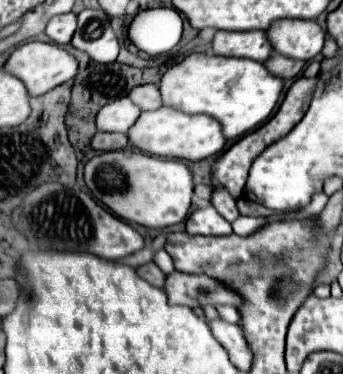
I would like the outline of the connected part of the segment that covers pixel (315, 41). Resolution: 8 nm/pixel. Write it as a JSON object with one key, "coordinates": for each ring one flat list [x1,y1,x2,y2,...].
{"coordinates":[[315,20,273,22,267,34,275,52,295,60,313,60,325,44,325,32]]}

